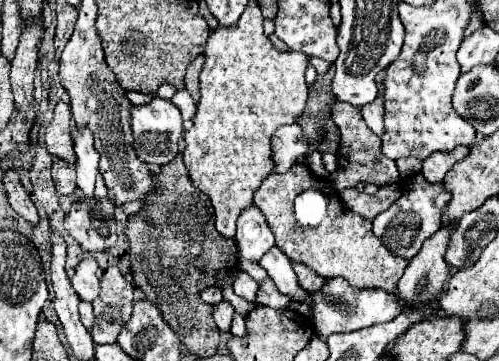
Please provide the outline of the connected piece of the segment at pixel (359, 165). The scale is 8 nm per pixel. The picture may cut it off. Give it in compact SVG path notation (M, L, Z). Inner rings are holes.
M336 102L332 108L332 118L336 122L336 126L340 128L340 152L338 156L338 170L334 174L330 174L328 182L334 190L344 190L344 188L354 188L358 182L370 182L376 186L386 186L386 184L398 184L400 174L396 168L394 160L388 160L382 150L380 150L380 138L366 126L366 122L362 120L362 114L358 108L350 106L350 104L342 104Z

